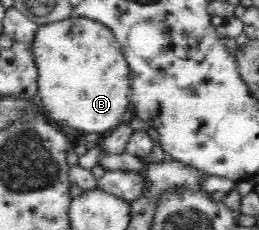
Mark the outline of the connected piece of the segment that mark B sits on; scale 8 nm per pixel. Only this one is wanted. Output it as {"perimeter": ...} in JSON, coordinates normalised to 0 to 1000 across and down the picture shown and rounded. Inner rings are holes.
{"perimeter":[[[270,78],[255,91],[151,113],[127,178],[143,213],[143,287],[154,309],[147,339],[151,417],[166,448],[162,474],[193,509],[193,526],[263,543],[313,578],[382,578],[409,591],[479,530],[479,500],[510,457],[514,348],[498,274],[459,217],[440,148],[371,96],[324,78]]]}

